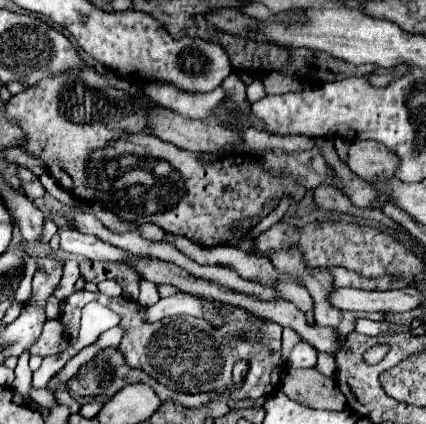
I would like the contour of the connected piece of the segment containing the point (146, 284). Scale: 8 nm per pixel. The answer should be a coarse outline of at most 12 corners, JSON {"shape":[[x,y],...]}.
{"shape":[[140,281],[137,302],[144,307],[156,304],[160,297],[156,284]]}

